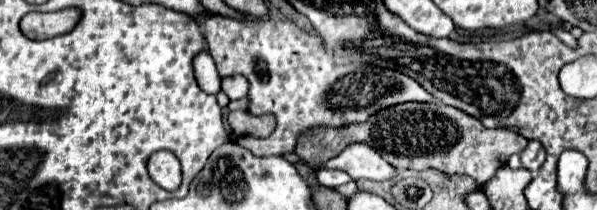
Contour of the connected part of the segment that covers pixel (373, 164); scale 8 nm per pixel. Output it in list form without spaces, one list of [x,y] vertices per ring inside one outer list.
[[[362,142],[346,146],[344,152],[330,158],[326,164],[322,164],[322,168],[344,170],[352,176],[352,180],[368,178],[368,180],[382,182],[382,180],[392,180],[398,174],[394,166],[390,166],[376,150],[372,150]]]

